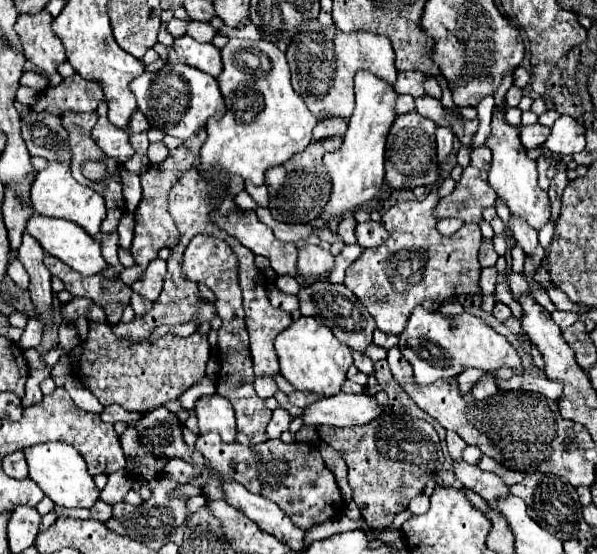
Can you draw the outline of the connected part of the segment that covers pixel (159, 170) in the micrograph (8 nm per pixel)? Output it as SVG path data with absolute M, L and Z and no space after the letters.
M202 130L196 136L192 136L190 140L186 140L182 146L172 150L168 154L168 158L162 160L160 164L150 164L150 168L140 176L144 192L142 192L142 202L136 210L136 230L134 230L134 240L132 240L132 250L130 250L130 254L136 260L136 266L124 268L124 272L120 274L120 280L124 284L132 286L134 280L138 280L142 276L148 262L152 258L156 258L162 248L174 248L174 244L178 242L178 228L176 228L176 224L168 212L168 192L180 180L182 172L198 168L198 152L200 152L204 140L206 140L206 132Z

